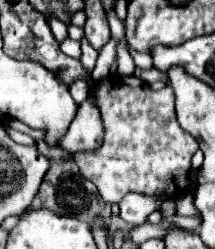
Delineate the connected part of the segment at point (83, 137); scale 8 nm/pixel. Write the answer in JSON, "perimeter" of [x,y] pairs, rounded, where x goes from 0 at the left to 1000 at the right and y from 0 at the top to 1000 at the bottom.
{"perimeter":[[[409,321],[409,394],[363,426],[363,458],[335,482],[298,562],[279,562],[279,586],[335,618],[363,610],[437,610],[484,570],[484,506],[465,442],[437,410],[437,321]]]}

